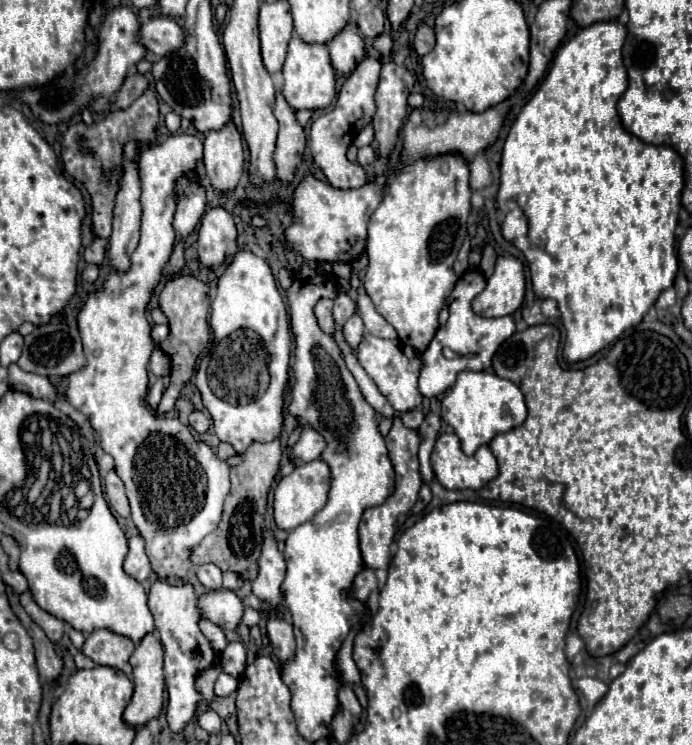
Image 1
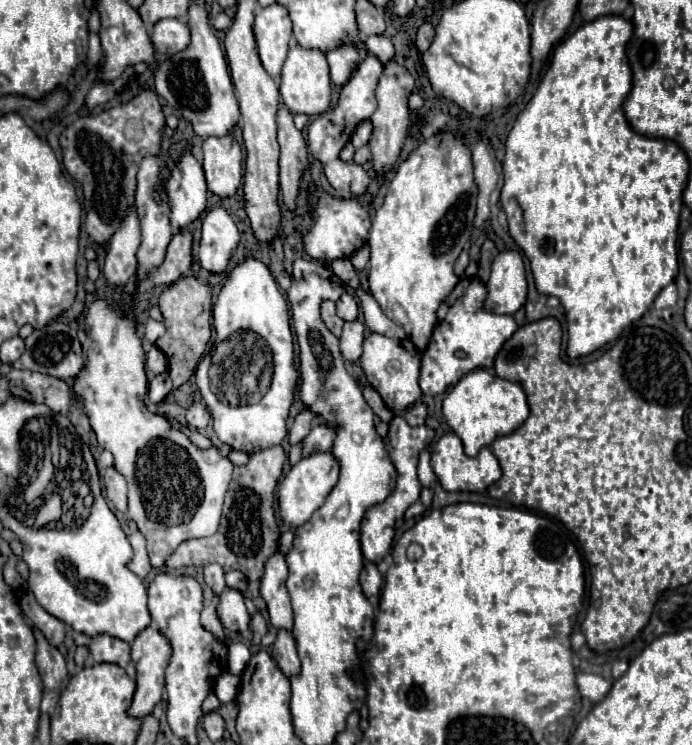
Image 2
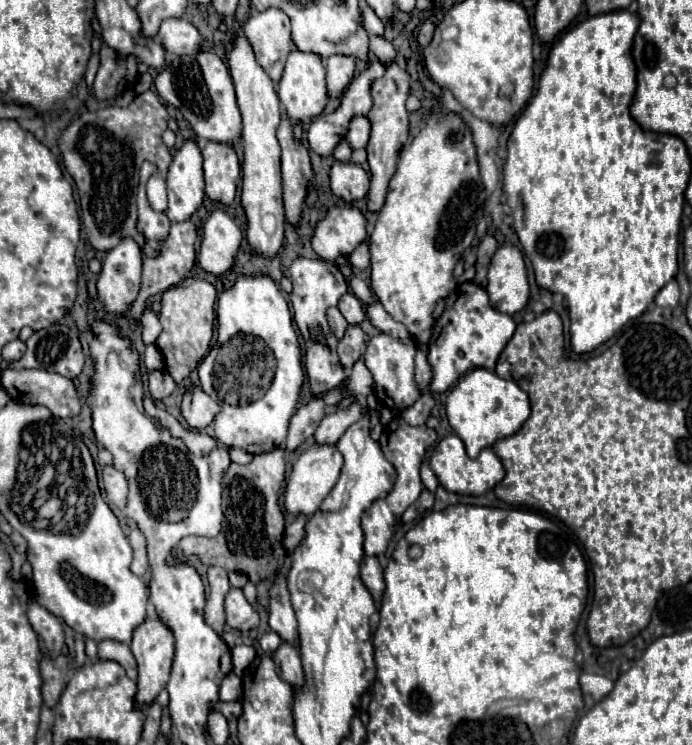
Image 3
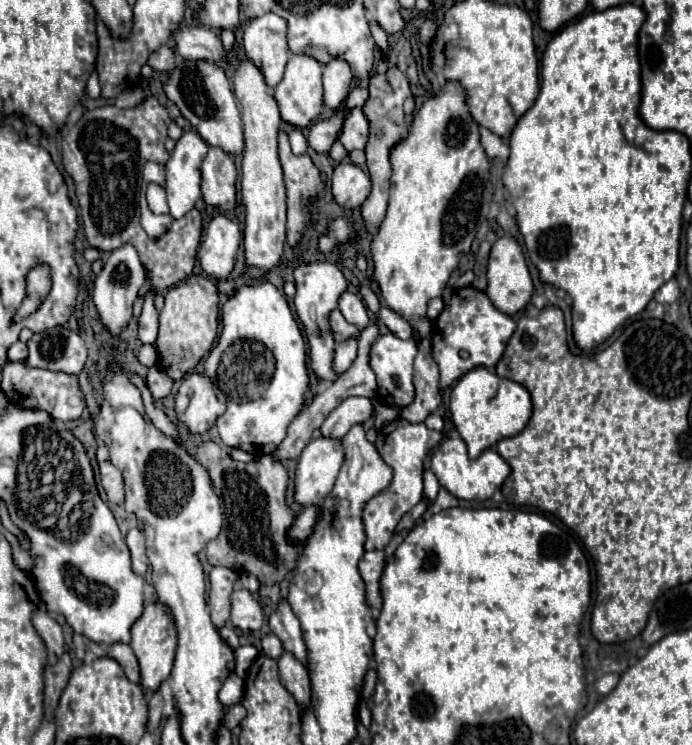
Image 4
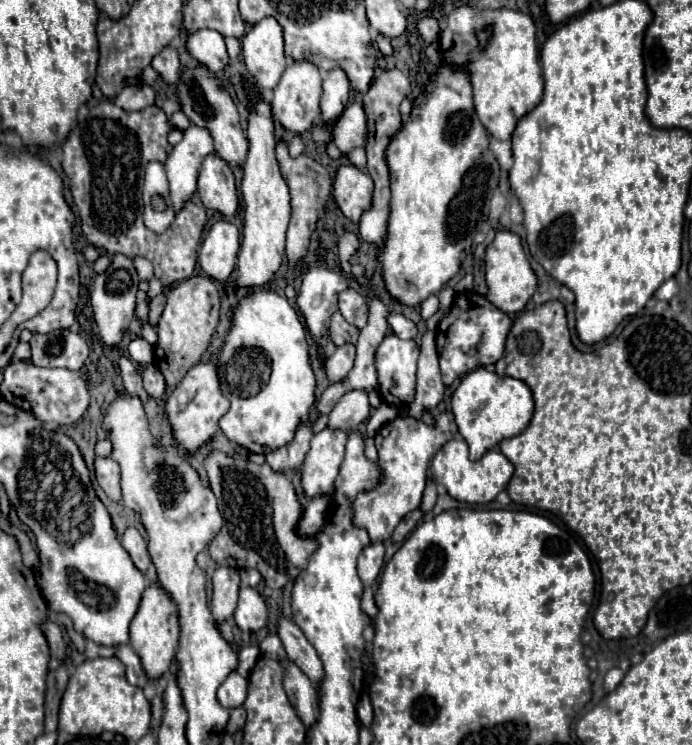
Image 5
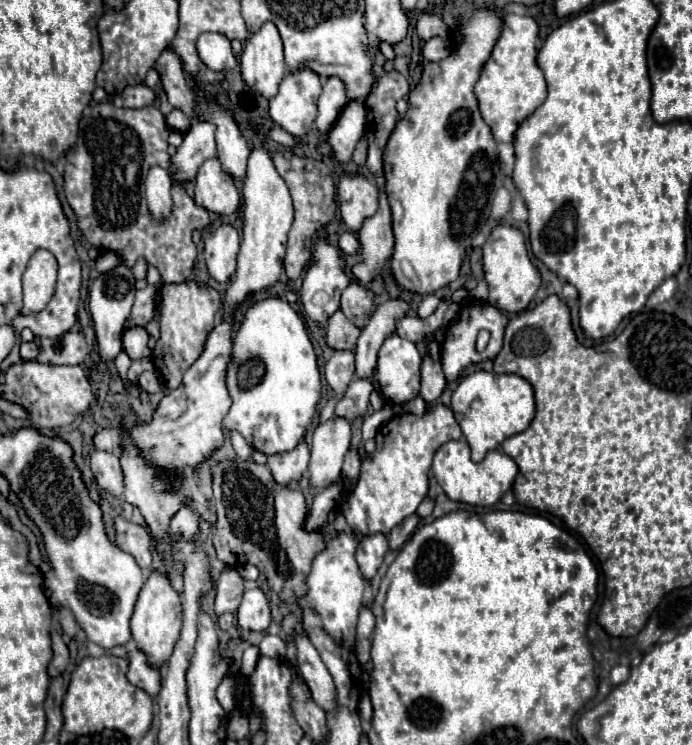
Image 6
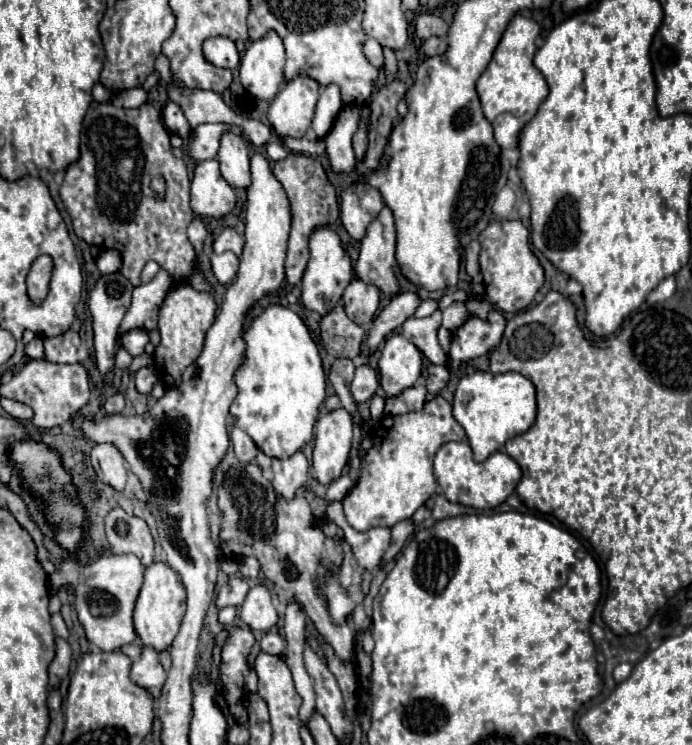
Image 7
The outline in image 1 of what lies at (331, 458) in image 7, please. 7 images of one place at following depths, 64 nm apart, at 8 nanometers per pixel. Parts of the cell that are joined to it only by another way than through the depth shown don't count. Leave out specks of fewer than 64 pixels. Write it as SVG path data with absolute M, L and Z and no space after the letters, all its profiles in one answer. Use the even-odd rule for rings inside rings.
M322 460L308 462L304 466L294 468L294 472L286 478L280 478L276 490L274 490L274 522L280 530L292 530L308 520L324 508L328 500L328 488L330 488L330 470Z

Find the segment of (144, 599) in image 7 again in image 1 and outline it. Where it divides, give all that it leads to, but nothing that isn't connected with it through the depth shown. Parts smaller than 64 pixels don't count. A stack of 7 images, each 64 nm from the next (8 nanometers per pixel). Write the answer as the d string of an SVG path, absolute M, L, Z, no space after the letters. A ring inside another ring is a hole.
M154 634L144 636L144 640L136 646L130 664L132 664L132 682L134 682L134 696L130 700L130 704L124 710L124 722L130 728L140 728L146 726L152 718L158 718L162 712L162 704L164 704L164 674L162 674L162 656L164 656L164 648L160 644L160 638Z

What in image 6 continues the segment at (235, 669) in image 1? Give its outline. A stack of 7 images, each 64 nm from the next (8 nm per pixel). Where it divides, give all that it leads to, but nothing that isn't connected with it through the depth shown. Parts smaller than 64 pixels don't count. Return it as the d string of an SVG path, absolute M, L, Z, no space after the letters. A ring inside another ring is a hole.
M250 645L244 650L244 654L242 654L242 666L240 666L240 674L242 674L244 678L248 678L248 676L254 672L258 658L260 658L258 646Z

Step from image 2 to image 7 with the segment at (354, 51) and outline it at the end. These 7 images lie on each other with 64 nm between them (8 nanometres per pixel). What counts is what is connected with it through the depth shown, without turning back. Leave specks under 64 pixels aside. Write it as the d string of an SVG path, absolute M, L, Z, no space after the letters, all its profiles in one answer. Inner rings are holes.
M336 84L322 86L318 106L316 106L316 114L312 120L312 128L314 128L318 138L326 136L326 132L332 128L338 112L342 110L342 106L344 106L344 102L340 98L340 88L336 88Z

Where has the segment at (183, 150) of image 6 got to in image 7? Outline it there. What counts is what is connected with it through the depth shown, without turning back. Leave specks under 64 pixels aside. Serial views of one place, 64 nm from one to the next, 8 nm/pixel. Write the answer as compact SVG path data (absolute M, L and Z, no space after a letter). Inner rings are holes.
M200 124L200 128L196 128L196 132L190 132L188 144L186 144L186 154L190 160L194 160L196 164L214 158L218 154L220 148L220 134L224 130L228 130L228 124Z

